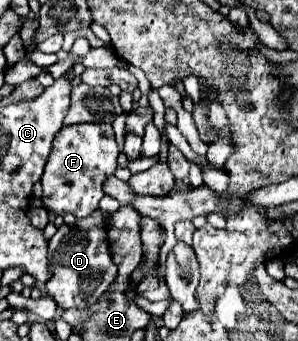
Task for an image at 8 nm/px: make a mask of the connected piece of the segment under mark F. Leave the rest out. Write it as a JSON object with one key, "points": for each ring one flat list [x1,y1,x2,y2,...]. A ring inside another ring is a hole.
{"points":[[78,123,62,127,54,139,54,147,42,175,42,201,46,209,56,215,72,213,74,217,88,217,98,209,100,199,104,197,102,183,106,173,116,171,116,159,118,143,110,123]]}

